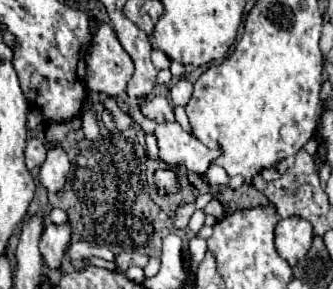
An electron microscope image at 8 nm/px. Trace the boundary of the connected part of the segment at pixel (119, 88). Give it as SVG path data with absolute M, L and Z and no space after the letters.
M100 22L100 28L92 40L92 50L88 50L88 74L86 74L86 86L98 92L104 92L112 98L118 98L124 94L128 80L134 74L134 62L128 56L128 52L122 48L122 44L116 38L116 32L108 22Z

